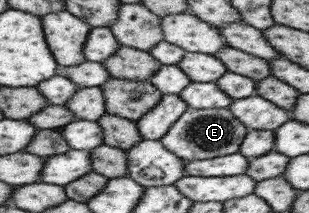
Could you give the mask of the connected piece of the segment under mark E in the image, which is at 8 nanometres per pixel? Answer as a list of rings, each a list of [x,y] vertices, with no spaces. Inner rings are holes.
[[[225,108],[189,109],[173,122],[169,130],[160,138],[159,142],[170,153],[184,161],[203,158],[215,158],[225,154],[235,154],[239,150],[242,138],[248,128],[242,125]]]

